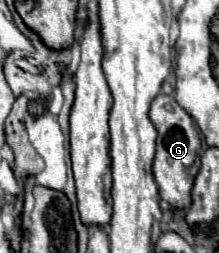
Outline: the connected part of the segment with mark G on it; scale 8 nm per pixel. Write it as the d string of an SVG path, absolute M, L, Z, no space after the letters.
M159 94L149 108L149 118L157 128L157 154L153 160L153 178L159 188L159 196L175 208L189 208L191 186L201 166L201 140L193 118L175 102L173 96Z

